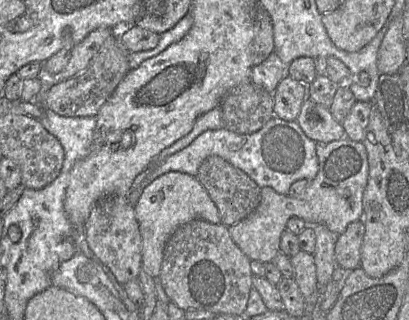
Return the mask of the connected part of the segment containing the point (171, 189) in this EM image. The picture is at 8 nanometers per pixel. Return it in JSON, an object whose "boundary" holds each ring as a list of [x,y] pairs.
{"boundary":[[[168,172],[154,179],[143,190],[134,210],[142,237],[142,268],[153,278],[160,276],[165,246],[178,227],[196,219],[221,223],[218,208],[197,177],[181,172]]]}

